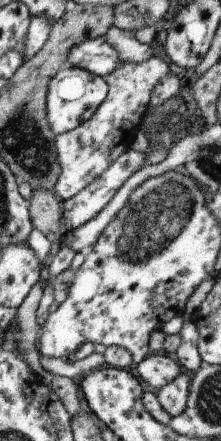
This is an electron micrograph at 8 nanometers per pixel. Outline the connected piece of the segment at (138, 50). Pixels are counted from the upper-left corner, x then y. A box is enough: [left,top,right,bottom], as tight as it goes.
[104,26,154,63]

